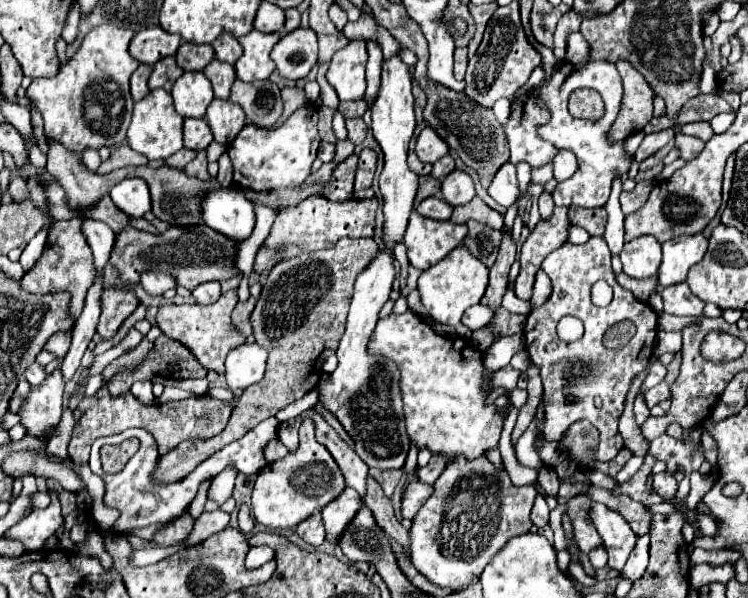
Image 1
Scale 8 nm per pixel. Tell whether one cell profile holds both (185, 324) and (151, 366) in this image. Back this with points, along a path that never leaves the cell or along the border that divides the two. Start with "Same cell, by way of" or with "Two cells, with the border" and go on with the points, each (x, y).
Two cells, with the border (163, 334), (184, 345), (195, 356), (195, 359), (208, 370)

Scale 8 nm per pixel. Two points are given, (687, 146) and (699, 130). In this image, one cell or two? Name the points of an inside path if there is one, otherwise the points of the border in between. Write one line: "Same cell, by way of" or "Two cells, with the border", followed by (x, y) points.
Two cells, with the border (677, 131), (683, 133), (683, 135), (699, 138), (702, 142), (704, 142)

